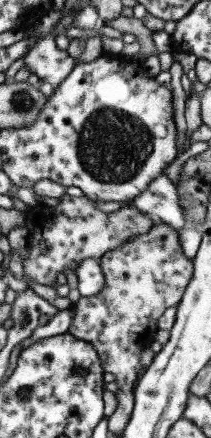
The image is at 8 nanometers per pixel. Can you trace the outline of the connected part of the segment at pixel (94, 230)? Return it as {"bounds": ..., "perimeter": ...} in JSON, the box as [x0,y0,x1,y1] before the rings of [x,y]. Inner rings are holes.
{"bounds":[24,194,155,285],"perimeter":[[[63,194],[59,204],[49,207],[42,203],[29,207],[25,212],[25,227],[31,233],[39,233],[39,237],[28,239],[29,252],[25,255],[24,275],[30,280],[43,285],[57,284],[57,275],[64,273],[65,269],[79,268],[84,260],[99,260],[109,251],[121,247],[129,239],[145,235],[155,221],[144,211],[125,204],[117,211],[106,213],[99,210],[85,195],[77,197]],[[47,213],[49,217],[43,217]]]}

